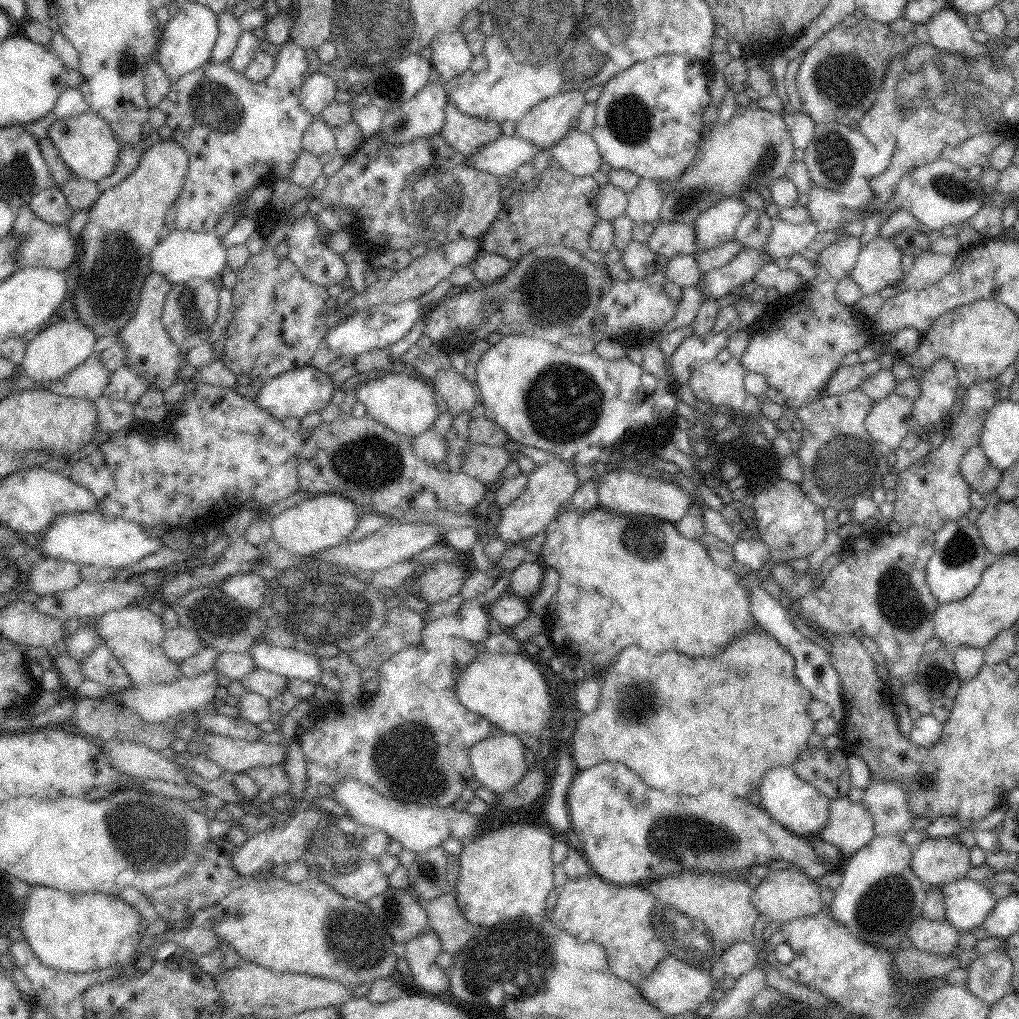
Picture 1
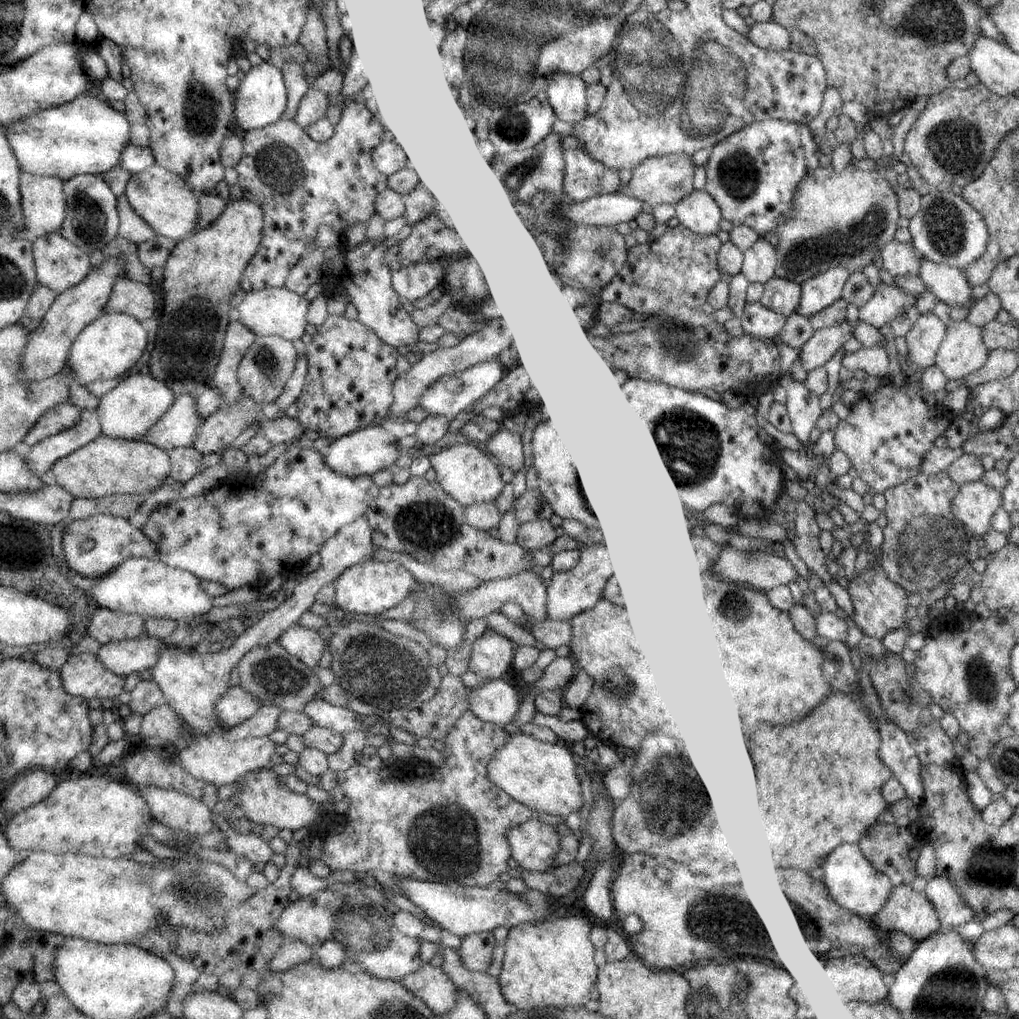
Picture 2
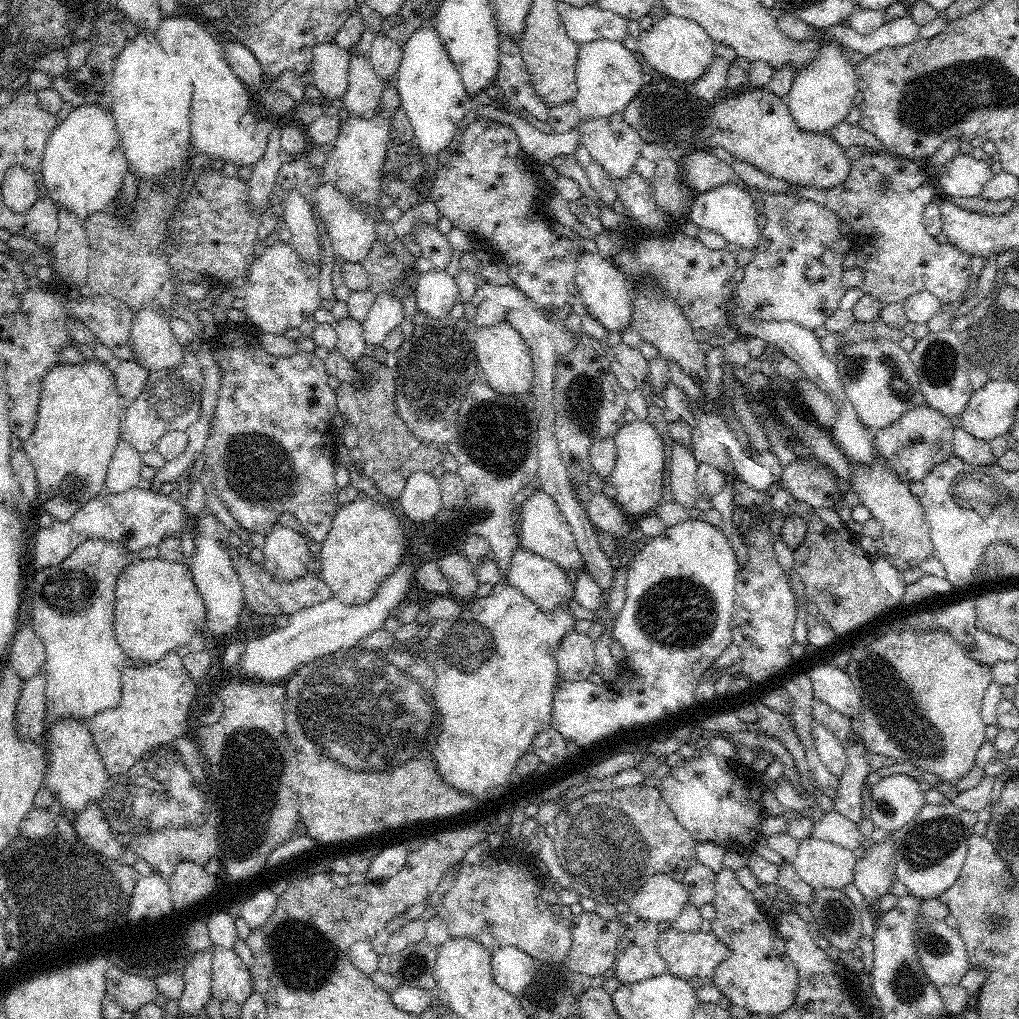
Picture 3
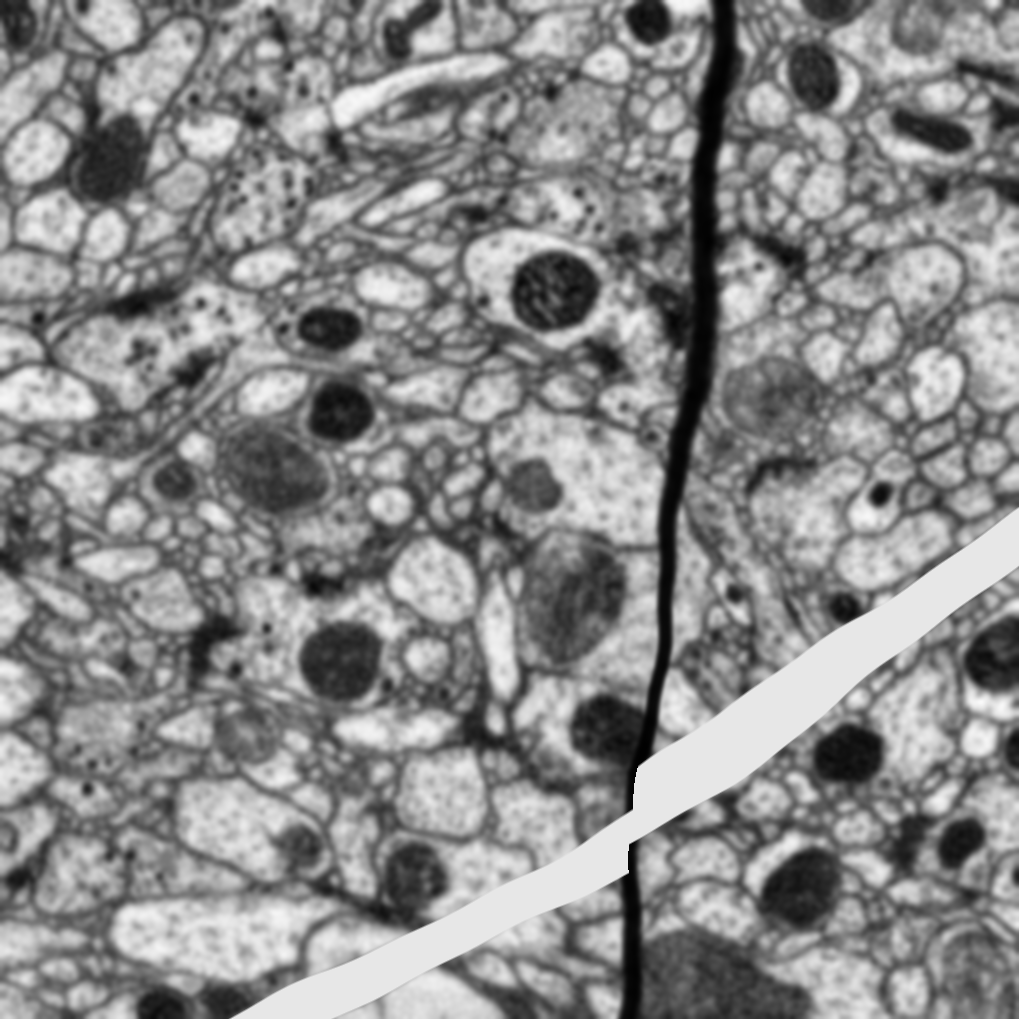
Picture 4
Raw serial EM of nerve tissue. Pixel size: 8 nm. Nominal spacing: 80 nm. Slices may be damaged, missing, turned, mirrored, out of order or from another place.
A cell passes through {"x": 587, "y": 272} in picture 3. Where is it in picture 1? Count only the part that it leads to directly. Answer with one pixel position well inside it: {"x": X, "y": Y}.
{"x": 296, "y": 394}

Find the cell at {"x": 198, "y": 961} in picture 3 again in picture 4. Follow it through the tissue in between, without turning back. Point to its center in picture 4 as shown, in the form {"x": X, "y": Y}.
{"x": 877, "y": 871}

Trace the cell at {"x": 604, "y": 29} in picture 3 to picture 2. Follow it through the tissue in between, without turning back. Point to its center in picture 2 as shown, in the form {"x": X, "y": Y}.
{"x": 41, "y": 458}

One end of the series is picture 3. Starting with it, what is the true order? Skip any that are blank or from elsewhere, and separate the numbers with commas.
3, 4, 2, 1

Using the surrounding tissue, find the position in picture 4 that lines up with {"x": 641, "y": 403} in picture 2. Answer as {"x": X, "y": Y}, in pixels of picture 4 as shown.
{"x": 511, "y": 249}

